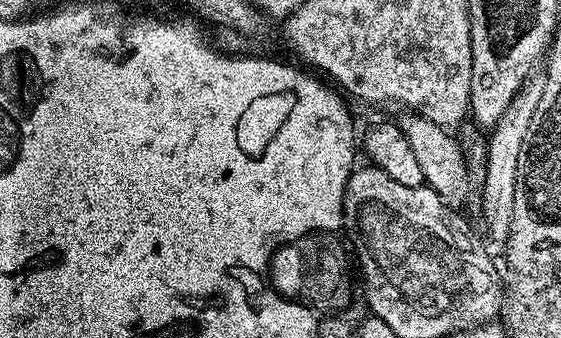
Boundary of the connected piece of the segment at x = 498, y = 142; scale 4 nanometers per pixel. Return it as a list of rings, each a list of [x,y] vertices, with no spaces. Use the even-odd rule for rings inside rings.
[[[533,76],[524,87],[510,100],[510,108],[502,112],[496,127],[491,131],[492,139],[486,142],[486,163],[484,169],[484,222],[488,225],[488,234],[500,244],[507,243],[510,236],[510,220],[514,214],[514,184],[518,172],[518,152],[522,152],[522,140],[530,128],[534,108],[542,100],[544,91],[543,77]]]

